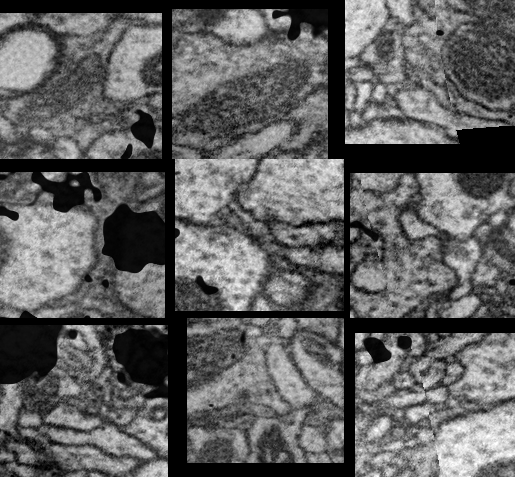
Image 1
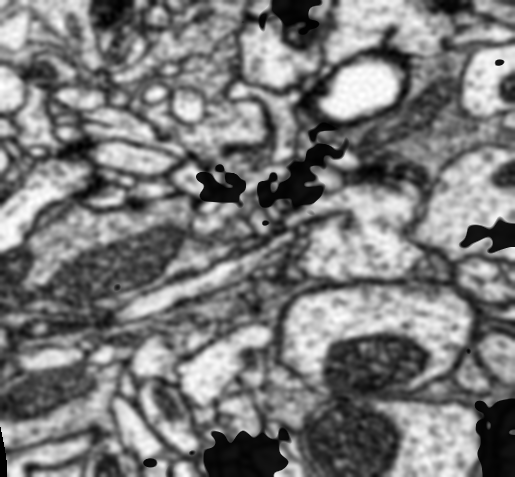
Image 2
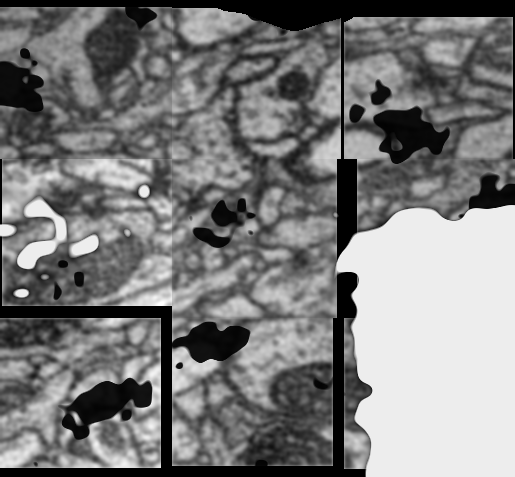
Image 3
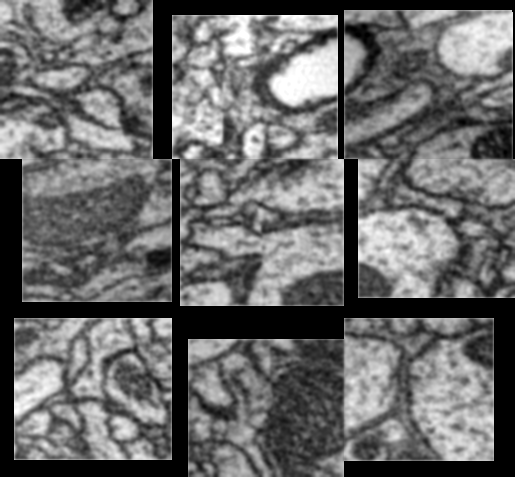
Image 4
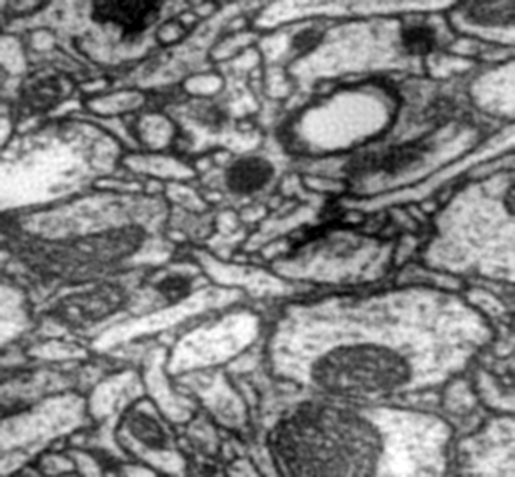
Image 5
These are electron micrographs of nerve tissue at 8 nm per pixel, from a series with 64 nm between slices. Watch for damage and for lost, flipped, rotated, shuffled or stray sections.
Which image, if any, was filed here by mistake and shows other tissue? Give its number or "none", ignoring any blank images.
none

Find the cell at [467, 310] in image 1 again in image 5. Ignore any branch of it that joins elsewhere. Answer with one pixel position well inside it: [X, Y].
[250, 214]

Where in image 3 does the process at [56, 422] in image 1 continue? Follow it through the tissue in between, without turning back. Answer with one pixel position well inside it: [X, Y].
[70, 141]

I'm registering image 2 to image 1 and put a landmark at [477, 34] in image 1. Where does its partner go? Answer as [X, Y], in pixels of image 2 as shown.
[334, 415]

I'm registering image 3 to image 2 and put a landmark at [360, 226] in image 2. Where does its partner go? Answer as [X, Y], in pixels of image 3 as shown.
[312, 261]

